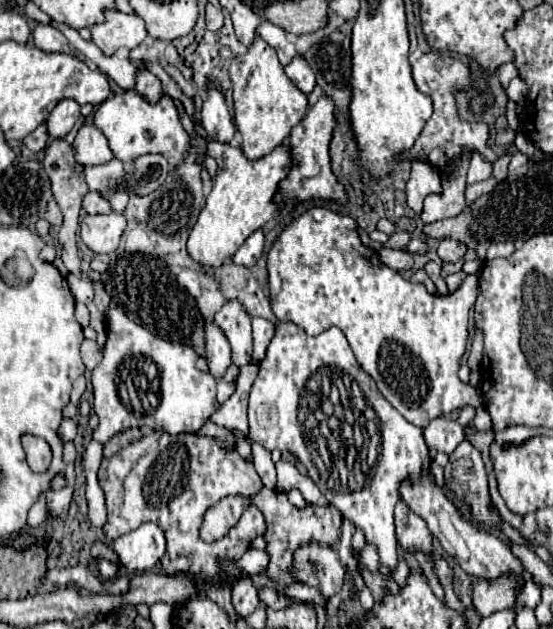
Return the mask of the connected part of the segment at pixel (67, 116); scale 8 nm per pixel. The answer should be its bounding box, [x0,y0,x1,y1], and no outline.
[46,100,80,138]

